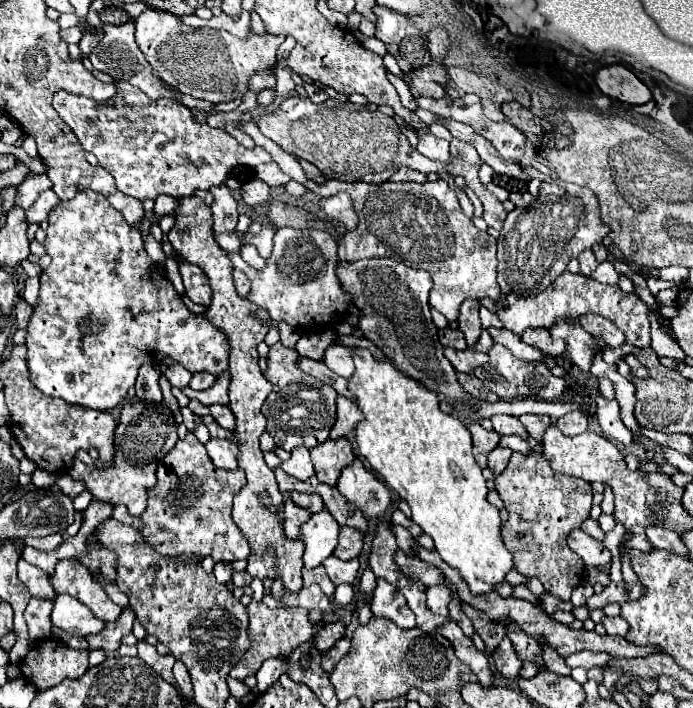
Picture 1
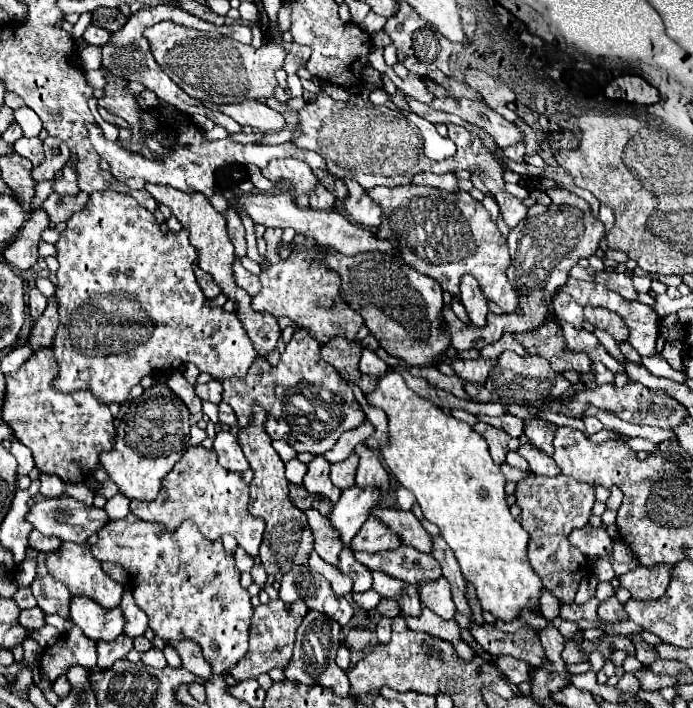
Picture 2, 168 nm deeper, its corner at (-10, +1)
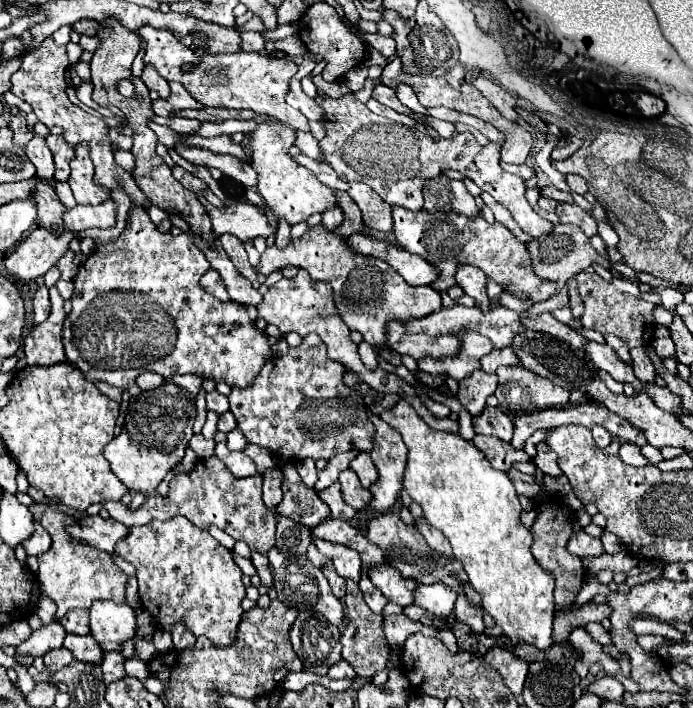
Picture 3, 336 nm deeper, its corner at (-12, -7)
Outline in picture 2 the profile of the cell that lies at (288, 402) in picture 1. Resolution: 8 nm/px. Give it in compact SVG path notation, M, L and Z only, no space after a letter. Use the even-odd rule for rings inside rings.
M304 329L294 333L276 367L256 359L246 377L224 379L222 387L222 401L234 409L240 427L250 423L252 405L258 403L268 411L266 433L272 439L286 441L298 453L308 451L312 455L324 455L334 447L344 431L358 427L364 417L364 411L360 409L348 383L334 371L332 365L320 359L320 343Z

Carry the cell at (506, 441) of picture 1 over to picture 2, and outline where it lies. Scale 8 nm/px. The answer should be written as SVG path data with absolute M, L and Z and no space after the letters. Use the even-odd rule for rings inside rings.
M524 443L518 447L518 453L530 463L530 471L532 473L538 473L538 475L548 475L548 477L554 477L554 475L560 475L560 469L558 465L554 463L552 457L544 455L544 451L540 451L538 447L534 447L532 443Z

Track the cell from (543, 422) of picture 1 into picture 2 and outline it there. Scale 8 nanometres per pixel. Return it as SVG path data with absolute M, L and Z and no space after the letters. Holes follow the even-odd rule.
M534 419L534 421L526 421L526 431L524 435L528 437L530 443L534 443L538 449L542 449L546 455L552 455L554 453L554 447L552 447L552 439L554 439L554 433L556 433L556 425L550 423L550 421L544 421L544 419Z

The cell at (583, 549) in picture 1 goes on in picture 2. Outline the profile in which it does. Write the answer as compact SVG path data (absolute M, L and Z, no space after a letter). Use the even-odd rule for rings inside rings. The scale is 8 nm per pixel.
M586 525L586 527L574 529L570 533L570 543L576 545L590 559L610 557L610 553L612 553L612 539L604 527Z

